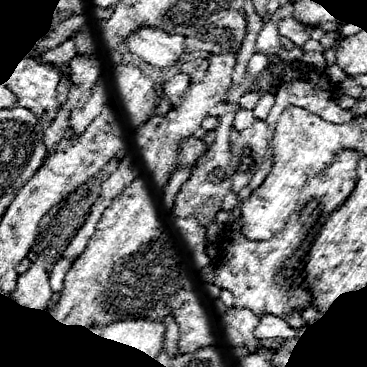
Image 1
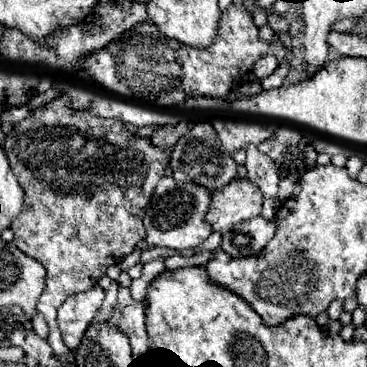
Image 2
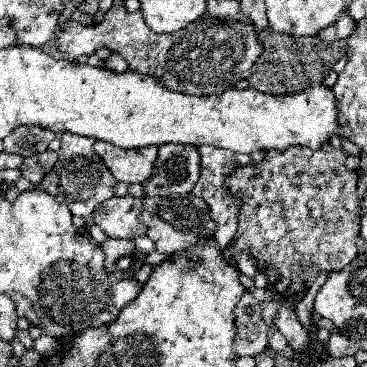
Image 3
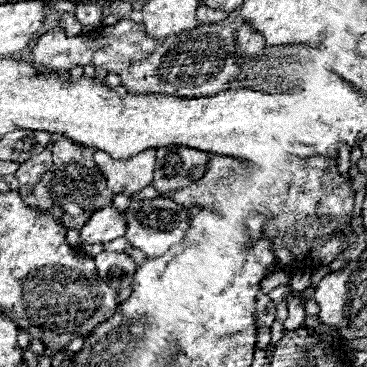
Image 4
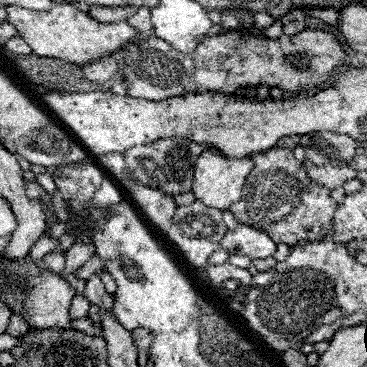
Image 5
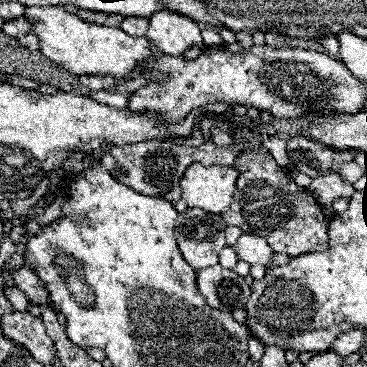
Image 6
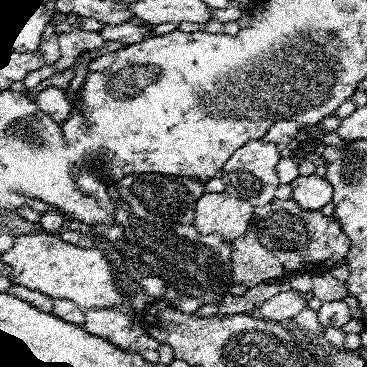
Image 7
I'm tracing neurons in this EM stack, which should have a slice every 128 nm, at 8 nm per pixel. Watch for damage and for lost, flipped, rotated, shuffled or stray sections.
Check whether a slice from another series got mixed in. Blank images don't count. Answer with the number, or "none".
none

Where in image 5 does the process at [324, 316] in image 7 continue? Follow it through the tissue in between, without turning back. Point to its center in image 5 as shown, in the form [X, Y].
[359, 163]

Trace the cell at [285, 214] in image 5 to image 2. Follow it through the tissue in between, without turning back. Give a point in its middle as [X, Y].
[295, 155]

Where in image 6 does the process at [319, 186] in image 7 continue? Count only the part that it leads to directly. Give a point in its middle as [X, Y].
[254, 252]

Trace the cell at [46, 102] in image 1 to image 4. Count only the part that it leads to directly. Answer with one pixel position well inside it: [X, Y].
[171, 13]

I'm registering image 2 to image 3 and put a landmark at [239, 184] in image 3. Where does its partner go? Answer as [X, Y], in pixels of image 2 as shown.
[129, 167]

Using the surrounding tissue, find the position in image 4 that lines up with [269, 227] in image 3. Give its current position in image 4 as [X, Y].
[272, 221]

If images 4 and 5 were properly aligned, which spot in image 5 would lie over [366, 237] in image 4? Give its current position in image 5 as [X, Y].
[21, 231]

